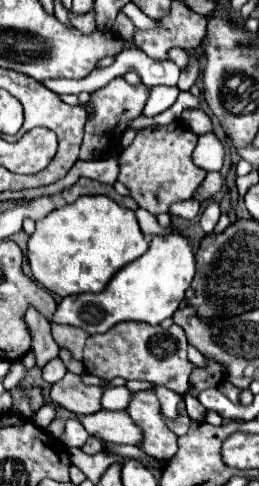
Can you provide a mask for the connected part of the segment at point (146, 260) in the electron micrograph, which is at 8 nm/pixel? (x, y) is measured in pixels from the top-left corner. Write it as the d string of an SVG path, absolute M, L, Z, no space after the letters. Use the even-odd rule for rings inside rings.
M182 233L168 235L146 235L150 247L136 261L120 269L112 281L100 293L84 293L64 297L58 305L52 321L58 325L80 327L86 333L106 333L120 321L146 321L158 325L180 307L186 289L194 277L194 251L190 241Z

